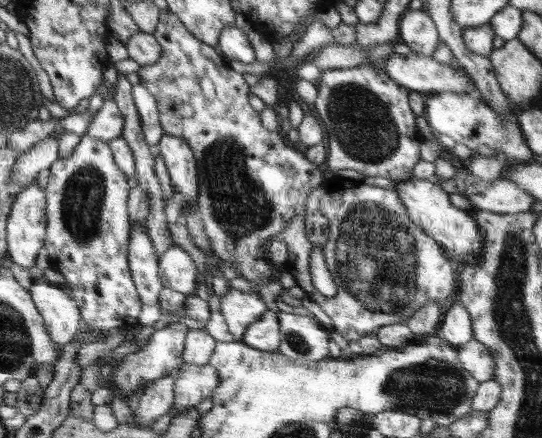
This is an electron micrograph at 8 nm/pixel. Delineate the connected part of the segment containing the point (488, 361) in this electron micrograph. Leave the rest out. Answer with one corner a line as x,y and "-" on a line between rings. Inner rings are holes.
476,338
458,348
458,359
479,384
493,378
495,363
492,354

